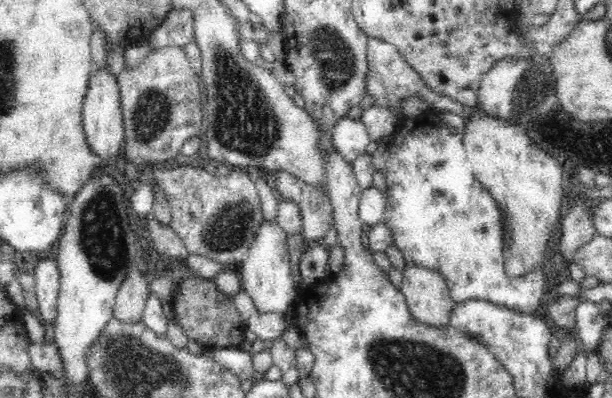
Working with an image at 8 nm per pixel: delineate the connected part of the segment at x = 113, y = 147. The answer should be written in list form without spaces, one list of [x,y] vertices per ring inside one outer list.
[[[107,68],[88,79],[87,94],[84,96],[82,124],[90,148],[104,161],[112,161],[123,151],[124,123],[120,108],[118,80]]]

